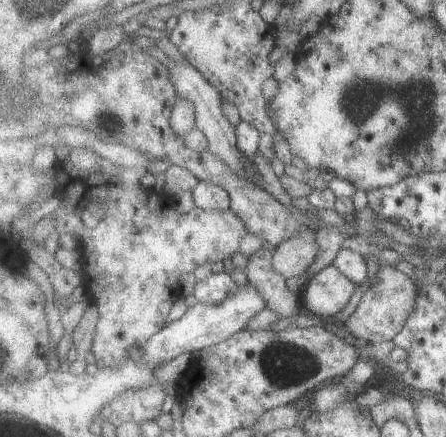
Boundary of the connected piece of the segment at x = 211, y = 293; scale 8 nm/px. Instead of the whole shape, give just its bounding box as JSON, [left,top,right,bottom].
[195,272,239,303]

